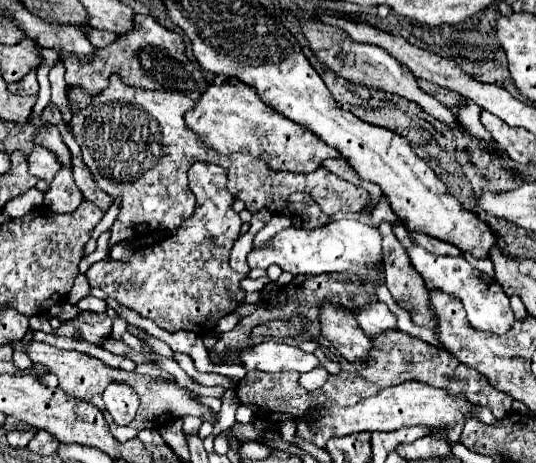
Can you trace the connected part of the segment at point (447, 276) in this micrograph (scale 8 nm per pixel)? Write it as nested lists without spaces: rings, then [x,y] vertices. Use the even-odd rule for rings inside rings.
[[[412,246],[406,252],[410,256],[412,266],[422,274],[426,288],[438,288],[438,290],[444,290],[462,300],[472,328],[492,332],[492,334],[506,334],[512,328],[514,312],[510,308],[508,296],[502,292],[502,286],[496,280],[492,280],[486,274],[478,274],[462,256],[456,256],[456,258],[454,256],[434,256],[420,246]]]

